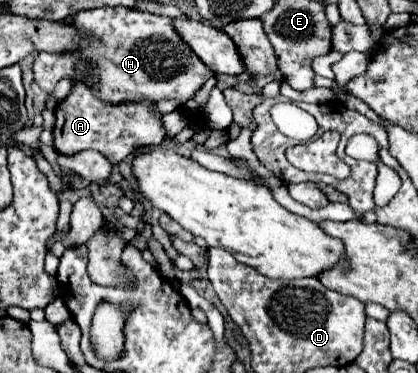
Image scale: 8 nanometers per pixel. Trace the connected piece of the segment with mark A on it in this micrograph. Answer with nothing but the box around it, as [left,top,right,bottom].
[54,82,164,164]

